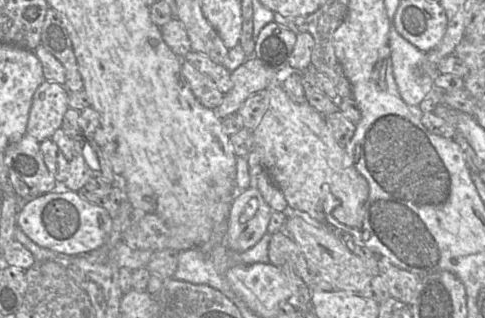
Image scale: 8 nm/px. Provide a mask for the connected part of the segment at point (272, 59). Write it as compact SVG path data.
M271 22L265 25L255 41L253 56L272 72L279 73L289 66L289 58L297 35L288 28Z

